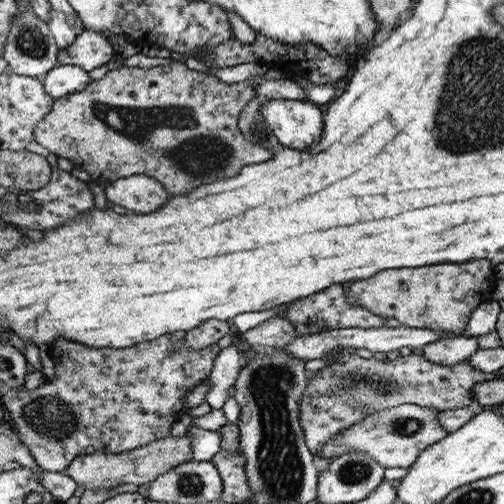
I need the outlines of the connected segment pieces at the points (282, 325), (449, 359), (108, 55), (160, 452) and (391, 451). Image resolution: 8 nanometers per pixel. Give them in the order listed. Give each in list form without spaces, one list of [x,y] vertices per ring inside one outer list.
[[[275,316],[240,334],[240,343],[245,348],[260,346],[274,349],[290,344],[298,336],[292,321]]]
[[[454,336],[422,346],[422,355],[436,364],[453,365],[466,361],[477,350],[476,336]]]
[[[86,29],[77,36],[76,42],[68,48],[58,49],[58,63],[83,68],[87,73],[104,66],[112,60],[114,48],[104,38],[104,32]]]
[[[187,435],[182,438],[165,437],[146,444],[132,451],[123,453],[104,453],[95,451],[90,455],[80,454],[70,463],[70,466],[62,473],[72,477],[84,490],[98,490],[99,488],[113,488],[120,484],[135,484],[142,488],[152,483],[158,476],[166,474],[172,468],[185,462],[192,461],[192,440]]]
[[[401,404],[394,408],[372,412],[362,419],[362,422],[354,423],[354,426],[333,436],[333,439],[322,447],[321,462],[323,465],[329,464],[338,456],[356,450],[369,453],[382,468],[408,468],[420,452],[450,434],[446,428],[440,426],[438,413],[440,413],[438,410],[424,408],[418,404]]]

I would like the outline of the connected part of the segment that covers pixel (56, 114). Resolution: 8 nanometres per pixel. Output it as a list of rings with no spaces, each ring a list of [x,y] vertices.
[[[172,63],[152,68],[118,67],[100,79],[91,81],[84,90],[64,95],[53,102],[53,110],[35,126],[37,140],[56,153],[69,159],[74,166],[85,170],[92,180],[124,179],[134,175],[153,177],[161,182],[168,194],[182,194],[216,180],[234,178],[252,164],[270,161],[274,152],[248,144],[239,129],[241,110],[257,92],[250,81],[226,83],[217,75],[188,68],[186,63]]]

